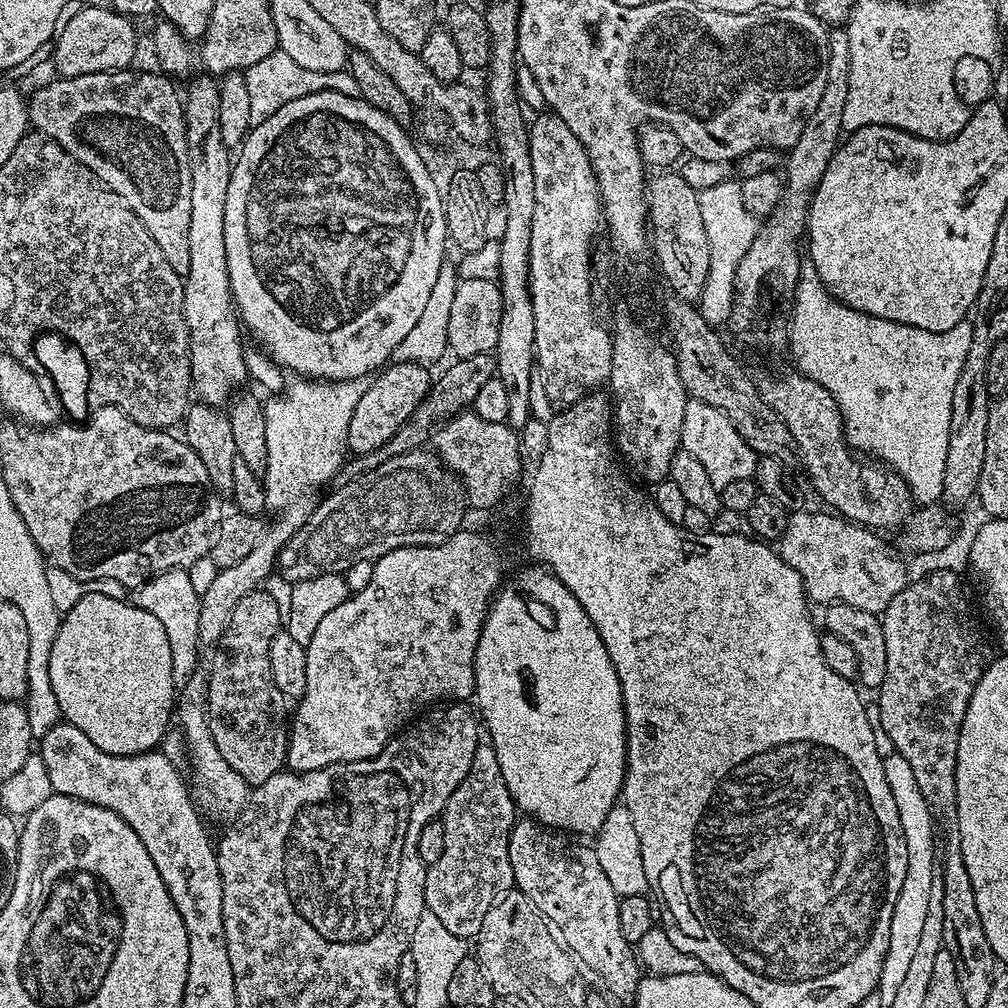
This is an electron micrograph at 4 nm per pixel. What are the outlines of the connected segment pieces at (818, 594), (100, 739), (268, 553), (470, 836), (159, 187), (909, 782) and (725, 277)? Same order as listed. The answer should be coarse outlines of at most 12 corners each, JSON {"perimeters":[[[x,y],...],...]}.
{"perimeters":[[[796,510],[778,540],[809,601],[882,614],[909,583],[877,533]],[[86,593],[50,650],[61,717],[151,752],[178,685],[162,622]],[[296,378],[264,404],[280,513],[199,595],[201,645],[274,572],[349,455],[369,381]],[[491,742],[446,802],[424,906],[475,938],[514,888],[518,809]],[[156,72],[55,78],[31,127],[190,270],[181,93]],[[883,757],[906,838],[882,1002],[906,978],[938,878],[930,805],[910,762]],[[735,179],[699,193],[710,274],[698,307],[727,321],[757,217]]]}

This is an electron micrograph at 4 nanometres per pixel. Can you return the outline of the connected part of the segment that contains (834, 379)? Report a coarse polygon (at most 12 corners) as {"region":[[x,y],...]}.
{"region":[[808,270],[786,344],[853,449],[944,494],[967,319],[847,308]]}

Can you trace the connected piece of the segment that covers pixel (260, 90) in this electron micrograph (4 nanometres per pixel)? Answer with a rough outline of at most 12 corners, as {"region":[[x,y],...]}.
{"region":[[272,52],[246,69],[250,122],[294,98],[359,96],[347,70],[322,74]]}

